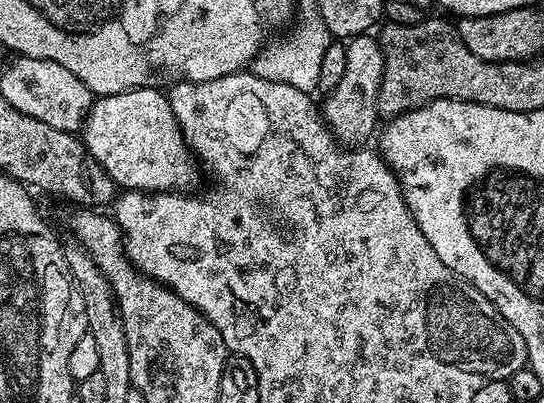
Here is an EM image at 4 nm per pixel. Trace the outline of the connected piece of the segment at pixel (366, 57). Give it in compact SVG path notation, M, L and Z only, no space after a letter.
M372 33L361 34L357 38L348 39L345 51L347 52L347 68L343 72L343 80L328 95L323 102L323 117L329 125L333 137L346 148L361 148L374 134L379 126L377 112L377 97L383 80L383 52L380 41Z

